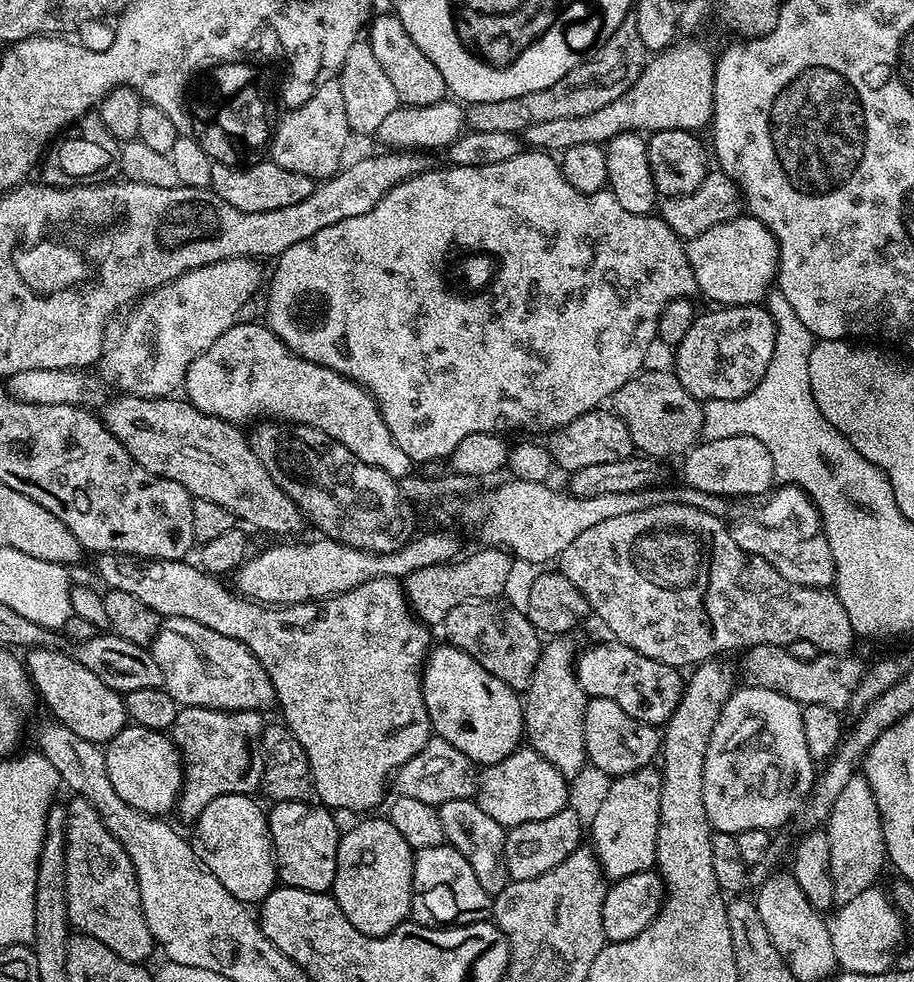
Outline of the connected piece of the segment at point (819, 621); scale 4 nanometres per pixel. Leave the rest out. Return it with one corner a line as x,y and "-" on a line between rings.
636,513
628,514
628,518
610,518
609,521
599,522
598,525
592,526
590,529
583,531
578,538
574,538
574,542
570,542
558,557
558,571
560,571
566,578
570,578
570,582
574,582
574,586
578,586
578,590
582,590
582,594
587,598
589,609
594,613
594,616
597,616
597,618
600,619
614,635
616,635
613,637
615,637
619,643
630,646
634,650
638,650
638,654
642,654
646,658
654,658
666,666
674,666
681,670
688,670
697,664
704,663
706,660
713,659
714,650
723,650
725,654
731,654
731,652
738,651
739,648
748,648
746,650
759,650
759,648
764,644
781,644
787,646
801,640
802,642
814,642
814,646
818,646
821,653
841,654
847,653
849,649
852,648
850,647
852,643
857,643
858,637
854,630
854,626
850,626
850,614
846,614
846,606
842,606
842,602
837,598
835,591
826,588
811,588
805,584
795,584
794,582
790,582
786,578
782,578
782,574
778,574
778,570
774,570
774,566
770,566
769,564
764,568
764,596
728,596
728,592
724,592
724,596
720,596
720,588
724,588
724,572
728,572
728,564
732,564
732,556
740,556
740,548
733,540
731,540
731,538
728,537
728,535
724,534
718,537
715,531
710,533
710,538
708,538
708,542
706,542
704,546
706,546
706,550
708,550
708,552
718,560
718,562
714,562
712,582
708,584
708,592
710,595
706,598
706,602
708,602
708,605
710,606
708,624
714,624
714,636
716,636
716,638
711,638
711,636
706,632
698,632
698,629
691,624
692,619
695,617
694,615
687,614
685,617
679,616
679,602
676,599
676,594
670,594
670,591
658,587
652,588
644,578
634,578
634,574
630,572
632,568
630,568
630,562
626,562
626,548
632,544
634,534
641,532
645,523
645,519
639,517
639,514

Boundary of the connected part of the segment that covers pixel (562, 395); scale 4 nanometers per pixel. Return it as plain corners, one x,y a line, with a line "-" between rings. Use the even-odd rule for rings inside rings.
521,150
514,158
510,158
506,162
498,162
494,166
462,166
461,168
444,166
441,172
429,170
420,176
410,178
388,191
378,202
378,206
374,206
374,210
370,210
366,214
358,214
358,218
346,218
342,222
334,222
334,226
326,226
326,230
318,230
318,234
310,234
310,238
306,238
302,242
294,242
294,246
290,246
290,250
283,252
275,261
275,264
276,269
272,272
272,281
269,284
267,281
266,284
266,292
268,288
268,317
266,317
268,328
294,354
298,354
318,366
326,366
330,370
350,378
356,384
361,384
380,405
380,413
394,438
394,442
398,442
398,450
402,450
402,454
406,454
406,458
410,458
417,465
424,464
427,460
440,460
443,456
444,459
451,457
452,452
462,442
462,438
466,438
466,434
478,434
479,432
508,434
511,428
525,428
528,431
525,433
528,434
544,431
544,433
547,433
553,428
561,428
570,422
574,422
574,418
586,414
592,408
601,407
626,381
633,380
645,367
644,359
647,358
652,343
655,345
658,340
656,334
658,318
662,314
666,302
677,300
683,296
692,298
698,292
694,270
690,270
685,241
677,236
674,230
659,215
630,214
630,210
625,210
618,203
618,198
614,198
614,194
607,190
595,192
589,196
585,192
574,190
574,186
570,186
570,182
566,182
557,157
539,150
-
474,258
486,258
490,262
490,274
488,274
486,282
480,284
480,286
470,286
468,280
466,280
466,272
464,272
466,264

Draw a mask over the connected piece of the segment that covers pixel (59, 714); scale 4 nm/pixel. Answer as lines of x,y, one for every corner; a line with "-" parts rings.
34,648
27,653
26,667
28,678
37,697
44,699
51,715
59,720
78,738
86,738
86,742
104,746
113,740
123,729
129,727
129,716
126,714
123,695
115,692
102,678
86,670
82,662
70,658
67,651
60,648

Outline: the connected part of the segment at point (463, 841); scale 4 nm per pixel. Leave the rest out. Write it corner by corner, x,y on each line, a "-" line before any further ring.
475,799
455,800
439,805
440,817
442,818
442,830
447,843
451,844
466,862
470,862
470,867
474,869
474,875
478,878
482,890
486,894
496,897
500,891
508,885
508,871
504,861
504,833
506,831
490,814
485,814

